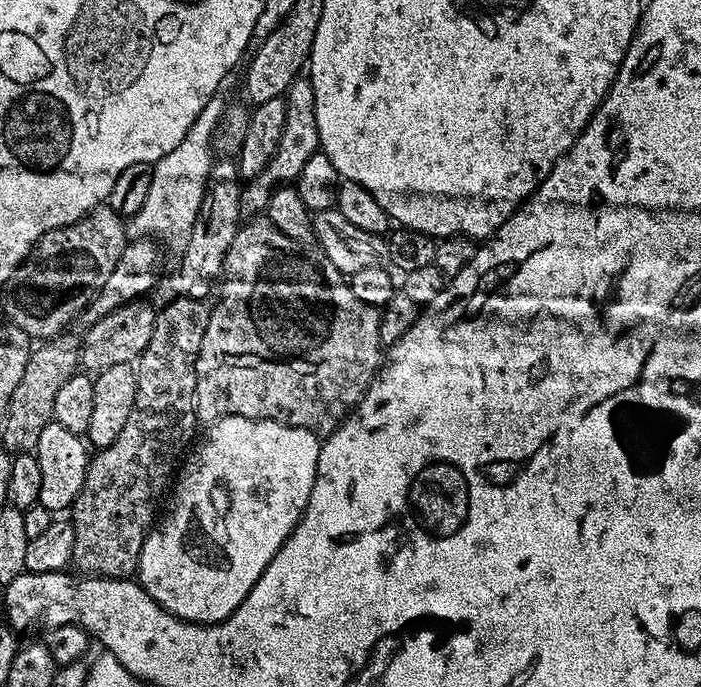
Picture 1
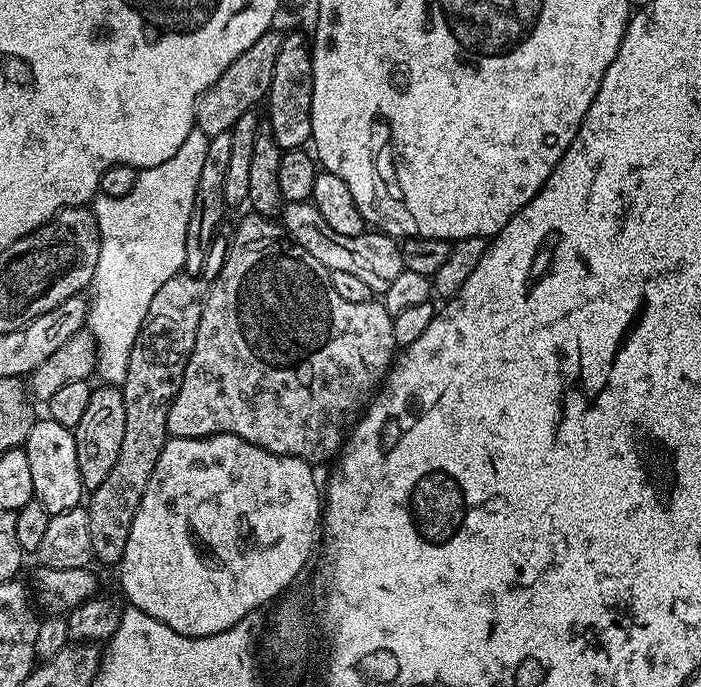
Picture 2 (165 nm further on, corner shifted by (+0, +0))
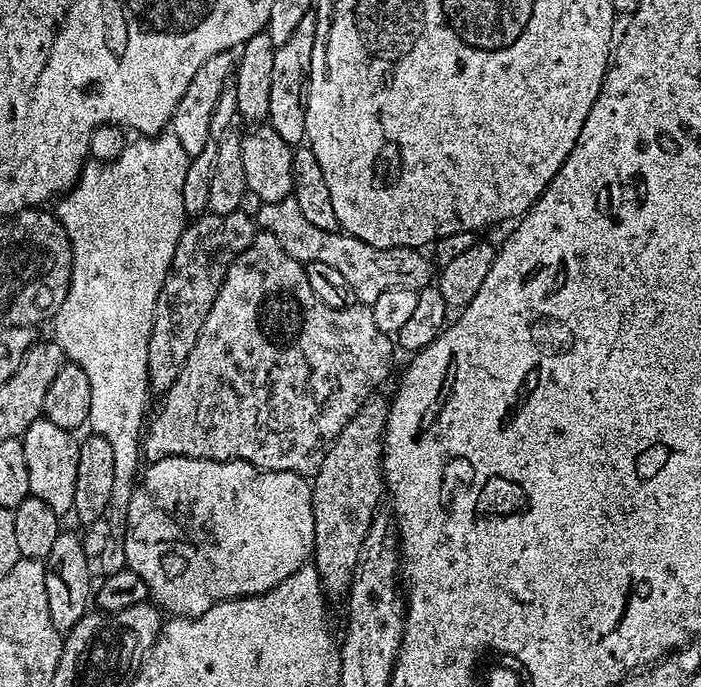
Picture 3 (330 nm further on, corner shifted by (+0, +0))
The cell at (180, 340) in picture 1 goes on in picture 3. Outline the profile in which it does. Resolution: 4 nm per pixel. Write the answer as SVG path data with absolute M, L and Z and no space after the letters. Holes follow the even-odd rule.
M241 210L234 214L214 214L208 212L197 216L185 227L178 238L178 246L174 250L172 265L168 268L168 277L162 282L162 290L158 294L158 302L154 306L154 322L150 330L148 343L148 386L153 393L163 394L168 387L182 374L186 366L186 358L190 358L190 350L194 350L194 342L198 342L198 334L202 330L202 322L206 322L206 314L210 314L210 306L214 306L214 298L218 298L218 290L226 278L226 270L232 265L232 259L250 242L258 231L251 215Z

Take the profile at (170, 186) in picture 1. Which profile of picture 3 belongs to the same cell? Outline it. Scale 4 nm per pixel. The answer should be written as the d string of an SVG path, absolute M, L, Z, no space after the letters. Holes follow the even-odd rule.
M165 130L160 135L151 138L136 138L133 144L132 141L125 143L122 154L118 154L118 158L112 160L110 164L112 165L112 208L116 208L116 200L120 200L120 208L124 208L124 212L120 212L120 224L112 224L112 228L116 228L116 232L128 232L128 244L124 244L124 240L120 240L120 248L112 248L112 252L96 252L96 296L69 296L69 294L66 294L62 306L56 311L54 317L54 325L56 324L54 339L56 343L62 346L65 357L71 363L82 366L82 370L86 370L86 378L90 378L90 414L88 415L87 427L95 435L106 438L110 450L114 453L114 490L110 490L110 502L103 515L104 520L109 523L109 544L107 553L102 560L106 566L105 569L108 570L121 567L124 558L124 535L126 534L126 522L128 521L128 507L138 483L138 473L142 468L142 433L146 428L146 412L144 416L144 410L148 406L148 396L150 397L148 343L150 342L150 330L154 322L154 306L158 302L162 282L168 277L168 268L172 265L174 250L178 246L178 238L184 233L186 227L186 213L182 206L182 182L186 182L189 159L186 150L182 150L182 142L178 142L178 138L171 130Z

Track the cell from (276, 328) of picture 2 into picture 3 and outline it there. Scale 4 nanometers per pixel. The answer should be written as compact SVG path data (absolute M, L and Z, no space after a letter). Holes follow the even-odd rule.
M257 231L256 237L232 259L232 265L226 270L226 278L218 290L218 298L214 298L214 306L210 306L210 314L206 314L206 322L202 322L202 330L198 334L198 342L194 342L194 350L190 350L190 358L186 358L186 366L182 374L163 393L156 413L151 413L142 436L142 456L145 461L161 460L171 456L186 458L202 458L203 460L245 460L262 470L275 472L297 472L305 478L311 477L322 466L322 458L330 450L330 446L342 434L346 422L362 410L368 400L377 395L376 387L388 376L392 368L392 348L394 340L389 333L378 330L378 322L374 322L371 307L359 302L346 308L331 308L314 294L310 287L310 278L306 278L306 270L301 261L290 258L282 246L278 246L278 238L269 232Z

